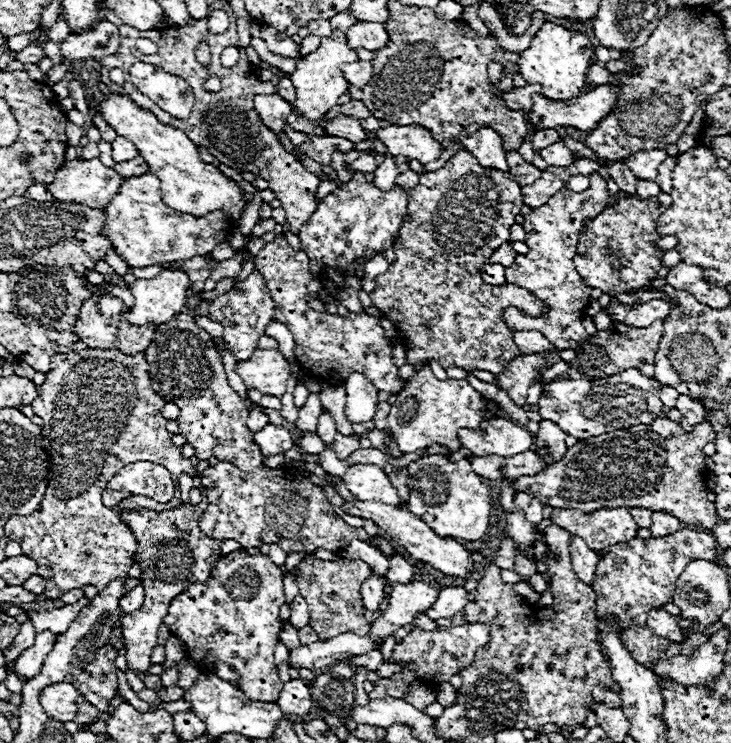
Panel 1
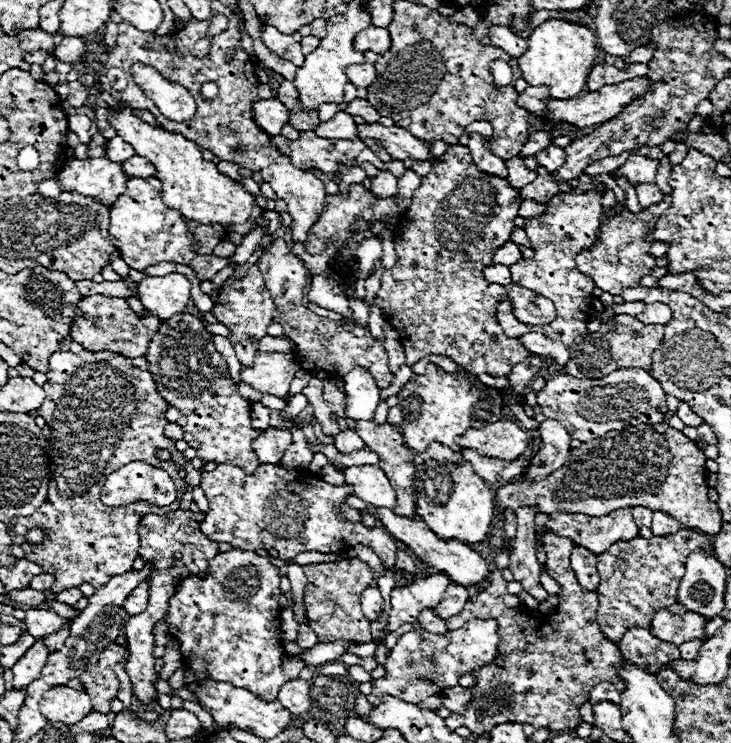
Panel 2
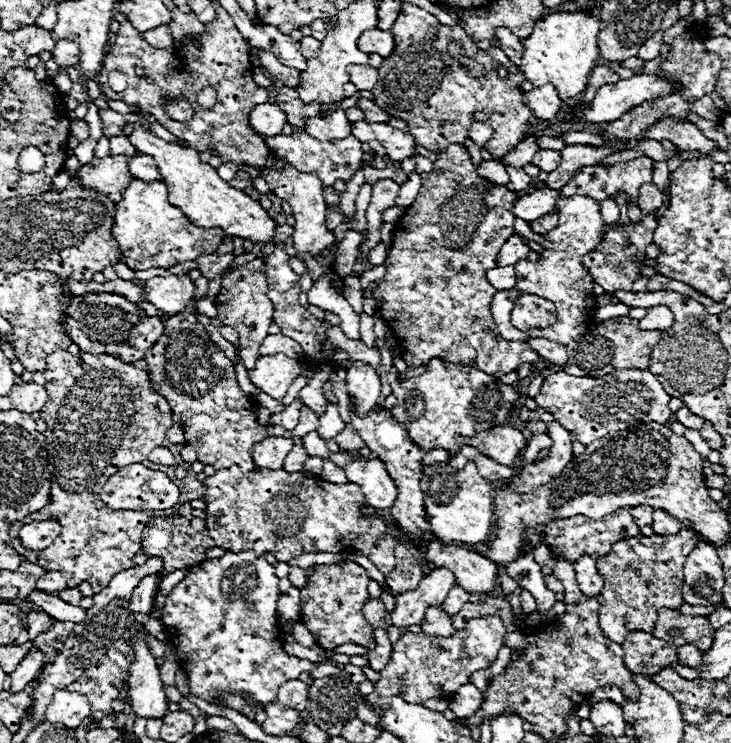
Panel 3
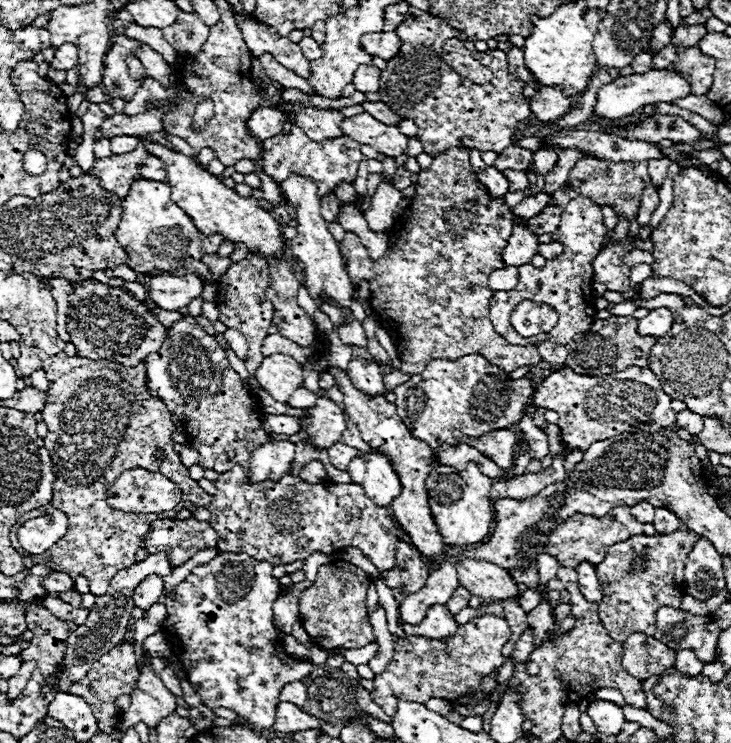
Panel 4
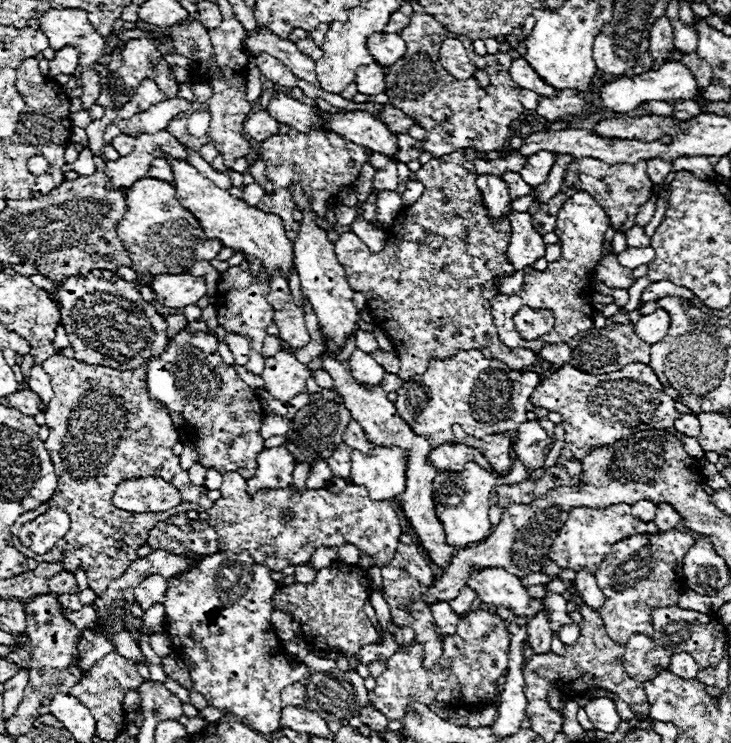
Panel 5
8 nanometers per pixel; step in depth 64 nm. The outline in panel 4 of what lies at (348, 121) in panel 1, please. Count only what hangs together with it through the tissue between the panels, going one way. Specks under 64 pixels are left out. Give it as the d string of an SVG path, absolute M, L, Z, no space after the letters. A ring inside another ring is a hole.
M294 106L296 124L302 128L304 134L312 136L312 140L328 140L328 138L340 138L344 136L340 130L340 124L344 116L338 110L318 110L318 108L298 108Z

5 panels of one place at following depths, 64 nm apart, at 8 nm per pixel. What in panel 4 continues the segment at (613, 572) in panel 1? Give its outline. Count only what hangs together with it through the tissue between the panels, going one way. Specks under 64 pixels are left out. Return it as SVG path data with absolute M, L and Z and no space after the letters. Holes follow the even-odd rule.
M678 530L674 534L654 536L640 534L614 544L608 556L600 564L596 564L596 574L600 576L600 584L604 590L602 602L598 604L598 614L612 640L624 644L624 640L632 632L654 636L656 610L660 606L680 608L684 596L682 564L696 542L698 534L692 530Z

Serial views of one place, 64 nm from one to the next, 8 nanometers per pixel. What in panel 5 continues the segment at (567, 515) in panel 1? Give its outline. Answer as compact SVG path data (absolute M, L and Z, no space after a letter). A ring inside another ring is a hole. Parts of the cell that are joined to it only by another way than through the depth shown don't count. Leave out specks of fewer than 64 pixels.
M616 504L606 510L586 510L586 508L574 508L564 522L562 530L552 542L552 548L548 550L548 556L560 566L570 568L578 572L580 568L588 568L590 572L596 572L596 568L602 564L602 560L608 556L612 544L618 540L624 540L628 536L634 536L636 532L646 532L646 524L630 514L628 504Z

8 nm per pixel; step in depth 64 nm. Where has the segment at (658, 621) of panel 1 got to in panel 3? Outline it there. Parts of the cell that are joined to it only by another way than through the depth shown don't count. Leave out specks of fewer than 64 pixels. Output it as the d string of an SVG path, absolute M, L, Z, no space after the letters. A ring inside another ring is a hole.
M660 608L652 634L672 646L694 642L700 652L706 652L714 640L714 630L706 616L684 616L670 608Z

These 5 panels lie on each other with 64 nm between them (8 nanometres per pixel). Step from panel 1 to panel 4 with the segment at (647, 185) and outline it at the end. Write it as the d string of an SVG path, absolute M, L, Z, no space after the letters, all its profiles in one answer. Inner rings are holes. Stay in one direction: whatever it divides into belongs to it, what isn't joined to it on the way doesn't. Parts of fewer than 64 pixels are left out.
M648 186L648 188L644 190L644 194L642 194L642 202L640 202L640 210L638 210L638 222L640 222L642 226L650 222L650 216L652 216L652 212L658 208L658 202L660 202L658 190L656 190L654 186Z

